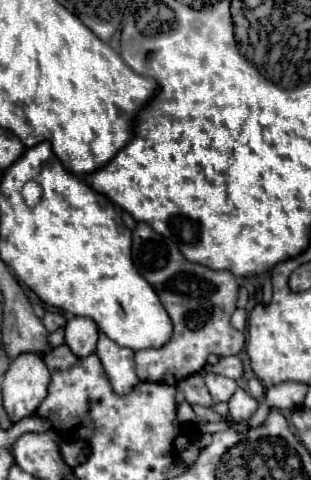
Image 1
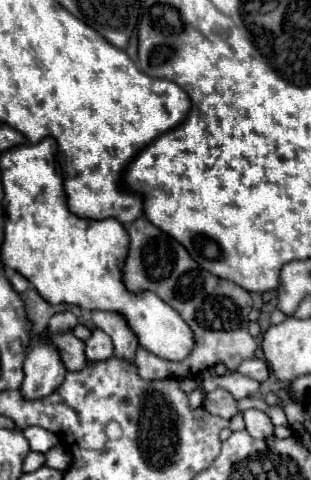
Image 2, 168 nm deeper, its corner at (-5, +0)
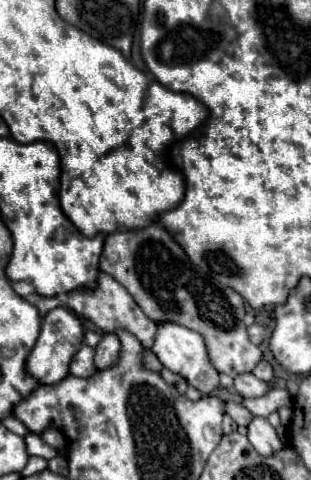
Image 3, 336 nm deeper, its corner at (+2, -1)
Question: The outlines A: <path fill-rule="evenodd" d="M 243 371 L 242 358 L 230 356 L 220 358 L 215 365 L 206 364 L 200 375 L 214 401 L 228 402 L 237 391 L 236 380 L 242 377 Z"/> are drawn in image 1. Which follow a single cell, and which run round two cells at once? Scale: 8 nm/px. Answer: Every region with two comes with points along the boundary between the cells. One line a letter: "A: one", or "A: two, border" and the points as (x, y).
A: two, border (204, 369), (207, 368), (235, 380)

